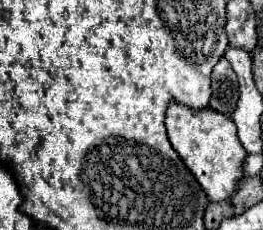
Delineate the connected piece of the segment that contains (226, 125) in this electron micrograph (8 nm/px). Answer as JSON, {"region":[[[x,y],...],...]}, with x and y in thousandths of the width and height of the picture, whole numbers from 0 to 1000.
{"region":[[[650,435],[635,461],[627,548],[650,635],[734,748],[795,870],[840,878],[871,861],[901,826],[901,791],[924,774],[916,713],[939,678],[909,617],[909,591],[894,583],[894,539],[878,530],[878,513],[795,470],[726,478],[711,452]]]}

